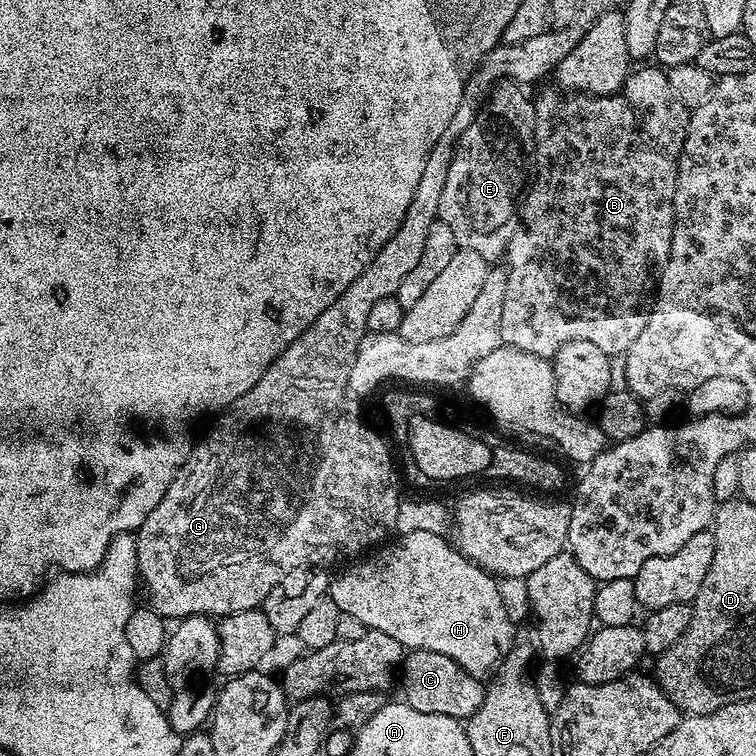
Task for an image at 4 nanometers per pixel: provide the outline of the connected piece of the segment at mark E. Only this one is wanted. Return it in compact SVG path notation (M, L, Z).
M505 82L496 85L488 93L474 122L466 126L466 130L456 141L450 174L446 174L446 186L442 186L442 202L438 202L438 219L450 226L457 249L465 248L474 254L482 254L482 258L489 262L499 261L496 259L499 256L501 259L507 253L510 238L516 233L516 225L520 223L522 193L534 168L536 105L533 97L528 97L524 92L527 91L521 85Z

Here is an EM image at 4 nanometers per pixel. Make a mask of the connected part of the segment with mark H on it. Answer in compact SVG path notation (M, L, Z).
M414 530L395 538L344 566L349 568L344 568L337 576L331 577L328 596L334 606L338 606L341 614L358 618L358 622L368 625L371 631L390 634L390 638L394 638L405 650L421 648L446 654L472 676L487 677L504 659L506 650L514 644L512 620L508 617L504 596L496 585L499 583L483 568L456 551L453 541L439 532Z

